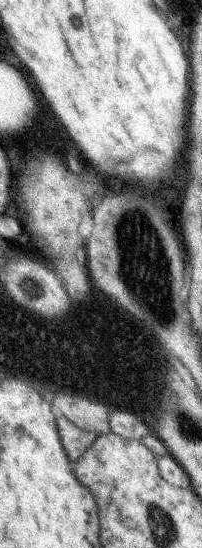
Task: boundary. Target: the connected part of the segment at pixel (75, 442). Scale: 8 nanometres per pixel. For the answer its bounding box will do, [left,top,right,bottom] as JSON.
[58,414,99,463]

